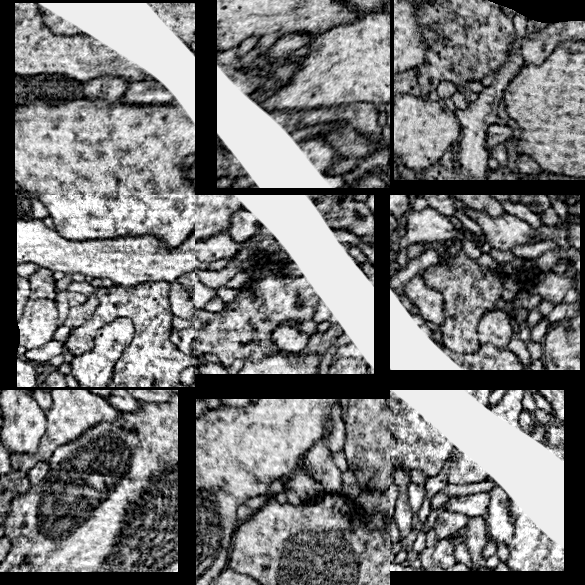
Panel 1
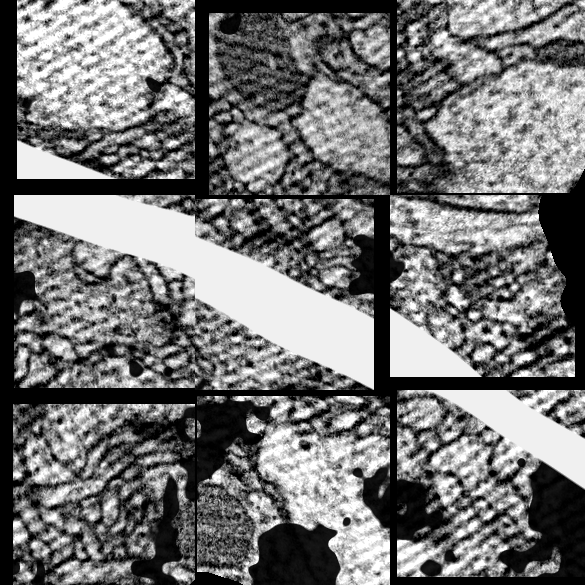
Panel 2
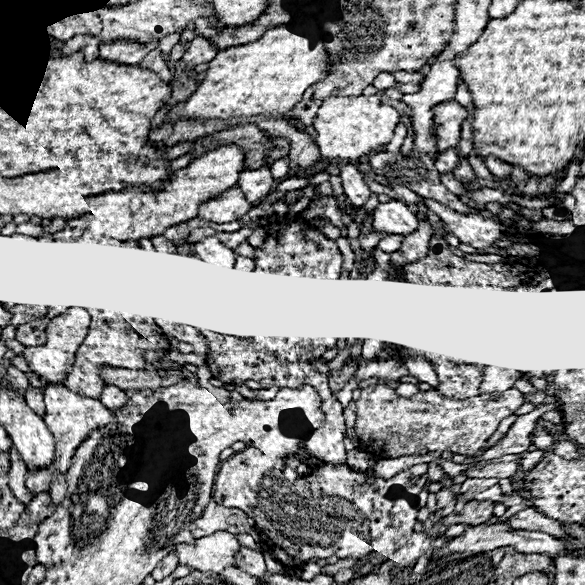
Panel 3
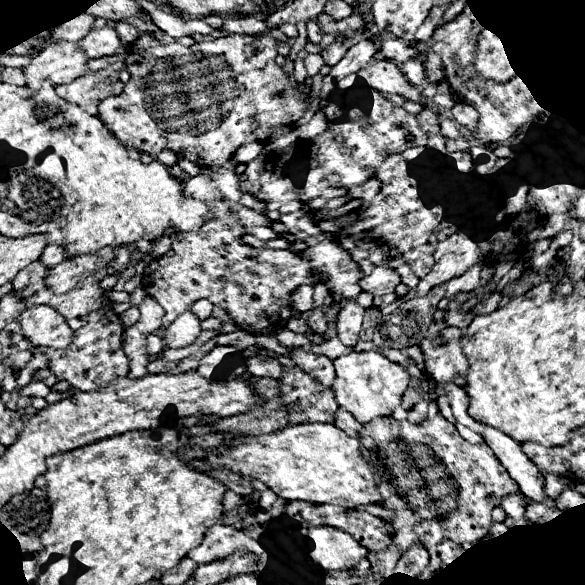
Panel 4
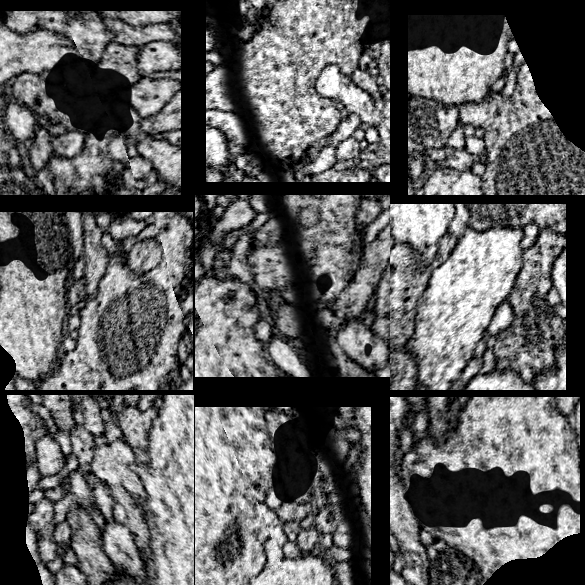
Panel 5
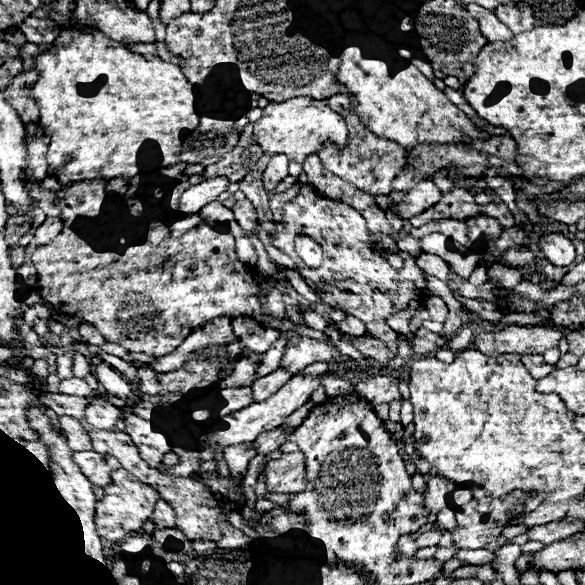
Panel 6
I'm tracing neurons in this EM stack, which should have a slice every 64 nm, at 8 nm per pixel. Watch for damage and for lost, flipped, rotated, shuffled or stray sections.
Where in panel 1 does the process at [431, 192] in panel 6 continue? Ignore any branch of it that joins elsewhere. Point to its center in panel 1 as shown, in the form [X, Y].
[217, 246]

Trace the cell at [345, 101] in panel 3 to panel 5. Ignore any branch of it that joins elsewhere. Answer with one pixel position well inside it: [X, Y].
[419, 209]

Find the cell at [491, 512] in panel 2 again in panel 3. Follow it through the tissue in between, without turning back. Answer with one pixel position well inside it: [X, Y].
[58, 487]

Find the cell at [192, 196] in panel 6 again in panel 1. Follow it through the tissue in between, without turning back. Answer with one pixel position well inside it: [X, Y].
[504, 232]

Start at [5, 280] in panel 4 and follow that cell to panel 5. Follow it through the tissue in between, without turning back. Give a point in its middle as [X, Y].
[277, 576]

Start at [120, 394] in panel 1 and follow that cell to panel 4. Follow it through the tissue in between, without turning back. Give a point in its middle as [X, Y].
[51, 255]

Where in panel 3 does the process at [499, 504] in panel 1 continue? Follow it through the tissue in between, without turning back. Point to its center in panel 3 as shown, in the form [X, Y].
[530, 458]

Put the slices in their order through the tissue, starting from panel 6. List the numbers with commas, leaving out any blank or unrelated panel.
6, 5, 2, 4, 3, 1

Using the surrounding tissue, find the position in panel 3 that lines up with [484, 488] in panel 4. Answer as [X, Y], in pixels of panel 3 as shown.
[419, 0]

